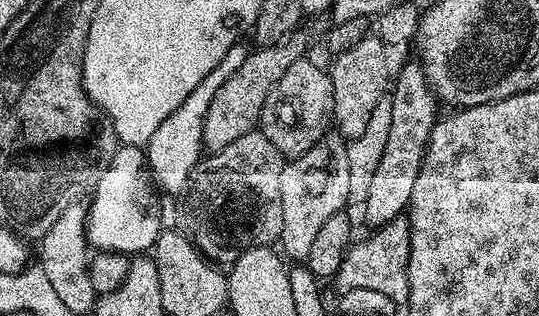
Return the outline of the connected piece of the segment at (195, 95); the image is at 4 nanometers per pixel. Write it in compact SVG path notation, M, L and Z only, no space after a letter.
M237 42L228 51L226 58L222 58L222 62L218 62L218 66L214 66L214 70L210 70L210 74L206 74L206 78L202 78L202 82L198 82L198 86L194 86L194 90L190 90L186 102L182 102L182 106L178 106L178 110L174 110L174 114L167 116L162 122L162 126L158 126L158 130L154 130L154 134L146 145L146 155L148 170L152 174L155 187L161 193L163 193L162 191L181 191L181 193L185 191L190 174L196 169L196 163L202 158L204 148L202 126L206 118L206 110L210 110L210 102L214 102L214 94L218 94L222 82L226 82L226 78L230 78L230 74L234 74L234 70L238 70L238 66L242 66L245 55L246 48L243 48L243 43Z

